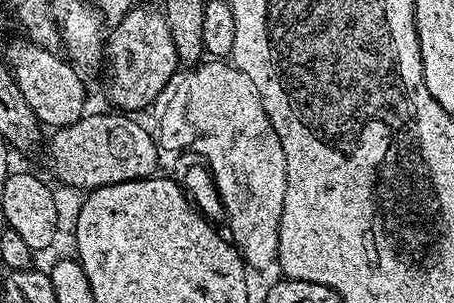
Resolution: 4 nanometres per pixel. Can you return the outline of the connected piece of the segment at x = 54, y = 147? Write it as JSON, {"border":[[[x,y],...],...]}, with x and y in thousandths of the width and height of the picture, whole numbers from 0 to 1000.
{"border":[[[192,370],[165,409],[137,416],[115,432],[117,459],[108,469],[108,548],[117,574],[143,614],[163,614],[176,634],[216,627],[244,607],[271,607],[308,587],[335,587],[348,571],[346,508],[350,485],[339,446],[328,442],[300,403],[300,386],[275,370],[240,370],[249,376],[205,376]]]}

